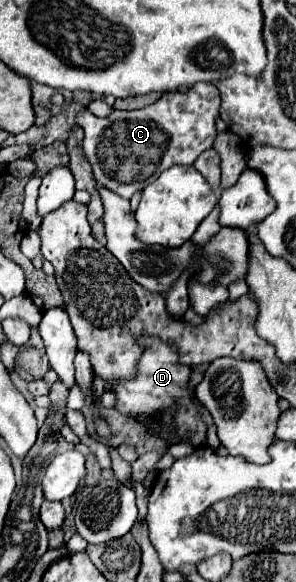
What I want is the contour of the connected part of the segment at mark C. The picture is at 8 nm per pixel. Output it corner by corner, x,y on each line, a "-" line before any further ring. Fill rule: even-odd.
197,84
187,92
167,92
141,110
113,110
107,118
83,110
77,116
77,124
85,130
83,152
93,166
95,180
129,200
163,170
175,164
193,164
217,138
215,120
219,118
219,108
219,90
213,84

